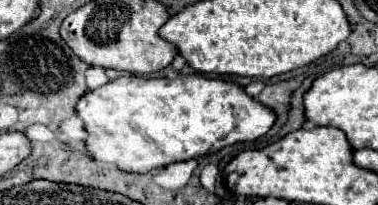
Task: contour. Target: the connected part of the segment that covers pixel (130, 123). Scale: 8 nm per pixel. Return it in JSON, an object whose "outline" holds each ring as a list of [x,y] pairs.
{"outline":[[[200,74],[172,80],[120,76],[86,92],[76,104],[76,114],[84,122],[90,156],[134,174],[206,156],[236,142],[256,140],[272,128],[276,118],[270,108],[246,96],[238,84]]]}

